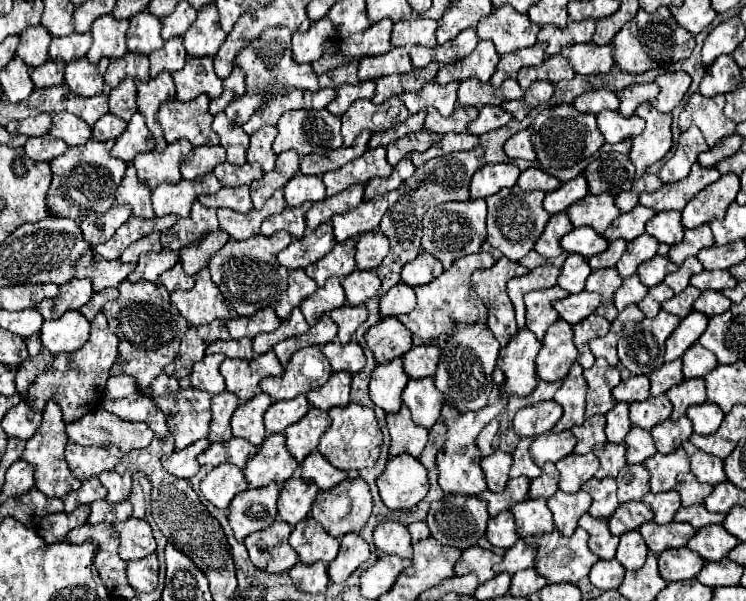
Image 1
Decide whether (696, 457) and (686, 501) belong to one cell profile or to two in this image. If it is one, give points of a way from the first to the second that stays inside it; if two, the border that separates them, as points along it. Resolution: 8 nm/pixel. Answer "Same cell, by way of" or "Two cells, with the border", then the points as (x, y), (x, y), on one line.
Two cells, with the border (690, 472), (693, 475), (695, 475), (695, 477), (701, 483), (708, 483), (709, 485), (713, 486)

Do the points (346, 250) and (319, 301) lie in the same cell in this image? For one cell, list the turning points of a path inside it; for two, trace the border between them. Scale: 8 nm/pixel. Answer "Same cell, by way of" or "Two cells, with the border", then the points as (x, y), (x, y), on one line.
Two cells, with the border (318, 287), (322, 287), (327, 282), (327, 279), (329, 279), (329, 277), (335, 276), (338, 277), (341, 281)

